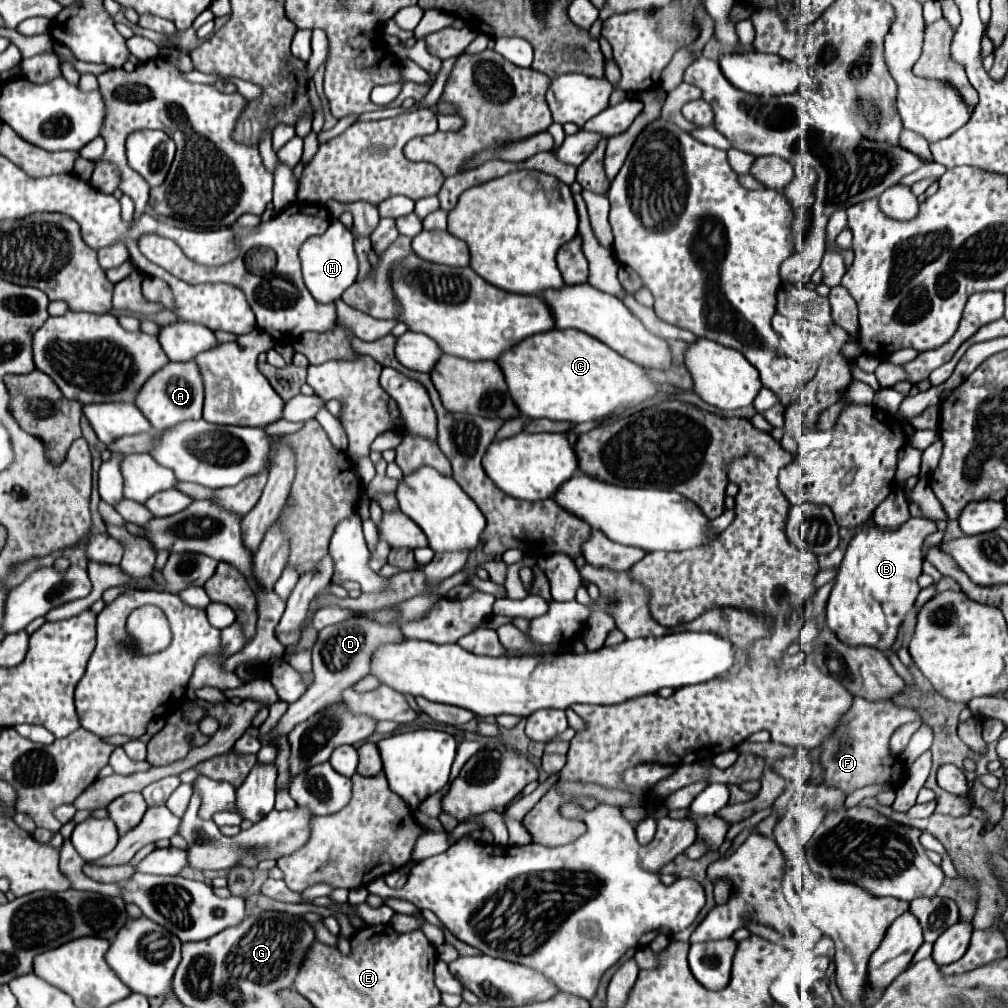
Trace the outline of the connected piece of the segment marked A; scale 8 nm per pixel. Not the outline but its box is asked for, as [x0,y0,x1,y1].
[135,360,203,432]

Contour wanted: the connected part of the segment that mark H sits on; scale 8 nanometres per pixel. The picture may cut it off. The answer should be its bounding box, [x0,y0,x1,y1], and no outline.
[301,220,357,304]

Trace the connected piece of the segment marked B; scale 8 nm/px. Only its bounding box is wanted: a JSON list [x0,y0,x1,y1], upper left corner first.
[825,518,935,652]

